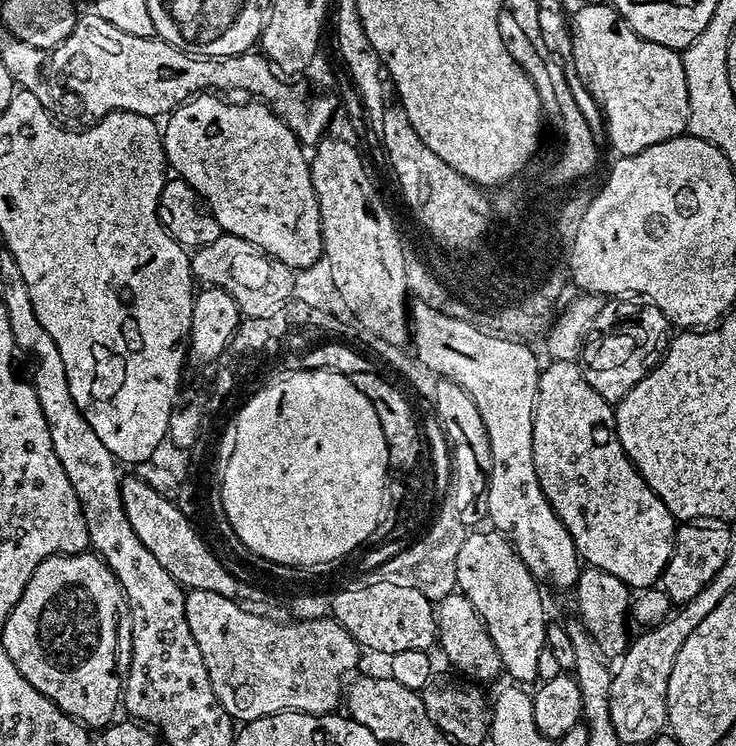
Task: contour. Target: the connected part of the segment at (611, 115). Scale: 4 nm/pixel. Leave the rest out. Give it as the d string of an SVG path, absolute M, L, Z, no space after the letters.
M611 3L604 4L584 4L576 12L570 20L571 27L574 29L575 39L578 41L579 47L584 47L584 56L588 59L588 72L592 75L590 78L591 93L595 96L599 104L600 111L603 112L603 123L606 125L606 139L612 143L612 148L616 151L617 157L633 156L642 150L646 150L650 146L658 146L658 142L666 142L675 136L682 136L688 130L688 95L686 94L686 70L681 53L674 48L666 46L658 46L658 42L650 42L646 38L642 38L624 21L618 14L618 10L613 8Z

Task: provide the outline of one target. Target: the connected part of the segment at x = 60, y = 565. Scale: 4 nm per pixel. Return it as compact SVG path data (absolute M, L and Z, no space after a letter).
M91 550L78 552L75 556L57 554L43 560L38 566L38 570L34 570L30 582L26 582L26 590L22 594L22 598L10 610L10 614L2 626L2 632L4 632L2 646L6 650L6 654L10 654L14 666L18 666L22 678L26 678L26 682L30 682L30 686L34 686L34 690L38 690L46 698L53 700L65 714L74 717L75 720L80 721L89 729L100 730L115 717L112 715L115 714L116 708L118 712L118 705L122 700L122 680L119 675L116 677L116 615L119 612L121 615L122 593L120 584L114 578L114 574L108 569L104 560Z

